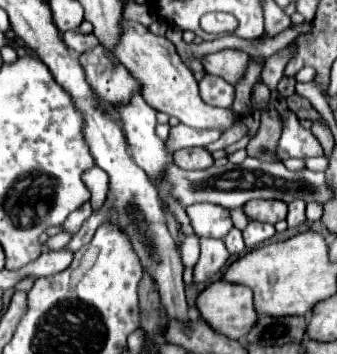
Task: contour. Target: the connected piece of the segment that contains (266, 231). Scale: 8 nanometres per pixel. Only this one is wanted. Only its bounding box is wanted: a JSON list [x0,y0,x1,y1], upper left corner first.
[244,220,276,250]

